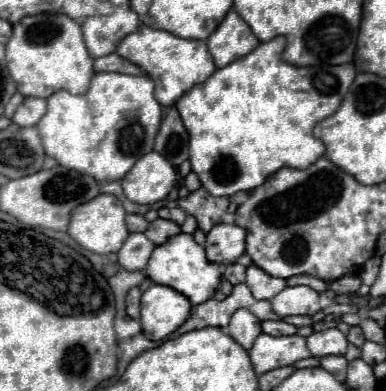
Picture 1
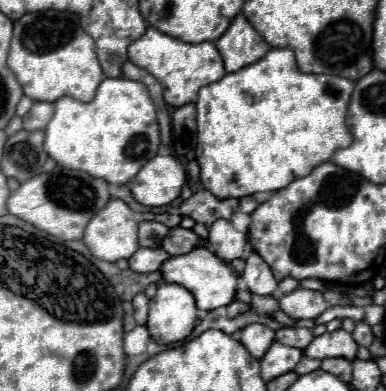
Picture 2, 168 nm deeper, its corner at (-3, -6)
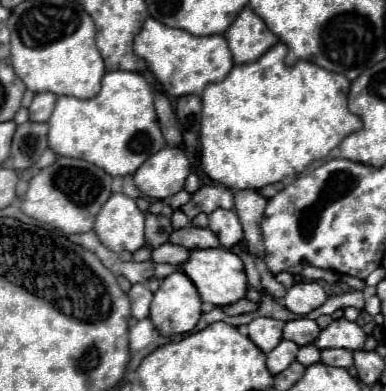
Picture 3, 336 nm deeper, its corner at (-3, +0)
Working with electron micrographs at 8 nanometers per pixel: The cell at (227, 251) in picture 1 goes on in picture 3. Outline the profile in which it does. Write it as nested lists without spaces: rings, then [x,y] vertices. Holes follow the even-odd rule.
[[[213,210],[209,214],[209,228],[217,234],[223,248],[233,248],[243,238],[243,228],[233,210]]]

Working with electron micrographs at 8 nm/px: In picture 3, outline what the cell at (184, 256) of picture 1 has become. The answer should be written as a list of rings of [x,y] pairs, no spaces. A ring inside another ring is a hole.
[[[225,248],[193,250],[191,256],[189,256],[189,260],[181,268],[193,280],[193,284],[197,286],[203,302],[211,302],[211,304],[223,308],[223,306],[235,304],[237,300],[245,298],[245,294],[247,294],[249,284],[247,284],[247,276],[245,276],[243,262],[231,250],[225,250]]]

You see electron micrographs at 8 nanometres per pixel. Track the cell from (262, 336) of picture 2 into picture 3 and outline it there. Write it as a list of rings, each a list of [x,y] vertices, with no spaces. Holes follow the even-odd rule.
[[[255,318],[249,326],[247,326],[247,334],[249,338],[267,354],[271,352],[279,342],[281,342],[281,332],[283,332],[283,322],[275,320],[275,318]]]

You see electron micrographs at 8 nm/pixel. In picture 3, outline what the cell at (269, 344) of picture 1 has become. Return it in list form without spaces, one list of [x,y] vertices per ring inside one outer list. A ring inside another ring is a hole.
[[[283,340],[275,350],[271,350],[267,354],[267,368],[271,374],[279,374],[283,372],[297,356],[297,350],[299,346],[295,342],[289,342],[289,340]]]

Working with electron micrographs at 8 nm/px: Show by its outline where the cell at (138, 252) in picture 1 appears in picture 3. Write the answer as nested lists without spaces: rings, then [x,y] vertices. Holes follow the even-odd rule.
[[[167,242],[167,244],[163,244],[163,246],[159,246],[159,248],[153,250],[151,260],[153,260],[153,262],[169,262],[169,264],[173,264],[173,266],[181,266],[181,264],[187,262],[189,254],[191,254],[191,250]]]

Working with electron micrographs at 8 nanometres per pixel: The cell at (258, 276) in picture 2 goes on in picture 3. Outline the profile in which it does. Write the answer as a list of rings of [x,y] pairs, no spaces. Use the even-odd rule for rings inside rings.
[[[237,190],[235,192],[235,212],[241,220],[245,238],[247,238],[247,248],[251,254],[263,258],[263,238],[261,238],[261,218],[265,210],[267,200],[257,192],[257,190]]]

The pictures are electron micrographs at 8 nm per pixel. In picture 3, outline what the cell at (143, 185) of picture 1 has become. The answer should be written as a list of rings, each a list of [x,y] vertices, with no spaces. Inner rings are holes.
[[[165,146],[133,174],[137,188],[155,200],[163,200],[183,190],[185,178],[191,174],[191,164],[181,148]]]

